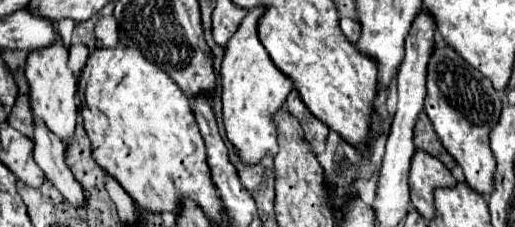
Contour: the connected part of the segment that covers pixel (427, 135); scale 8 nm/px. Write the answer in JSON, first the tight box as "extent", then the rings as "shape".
{"extent":[415,112,457,170],"shape":[[[425,112],[419,114],[417,126],[415,126],[415,146],[419,150],[431,152],[435,158],[439,158],[443,164],[447,164],[449,170],[453,170],[457,166],[457,162],[453,160],[453,156],[441,146],[441,140],[437,138],[437,134],[433,130],[433,124],[429,122],[429,118],[427,118]]]}

